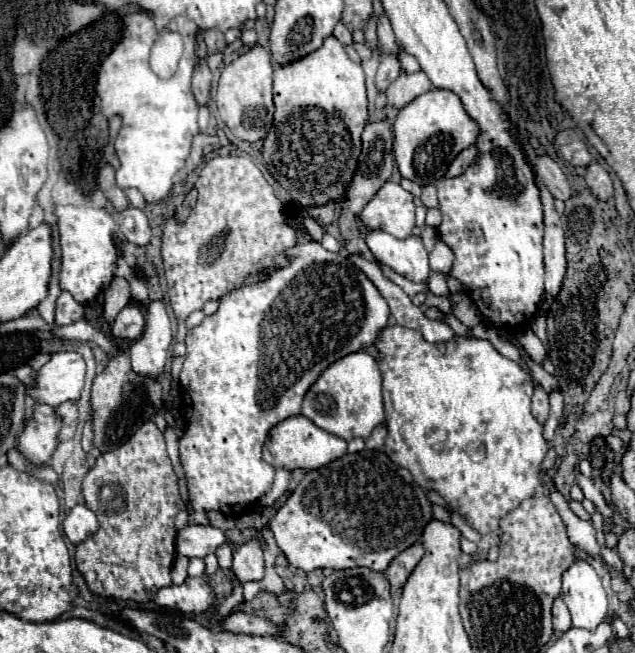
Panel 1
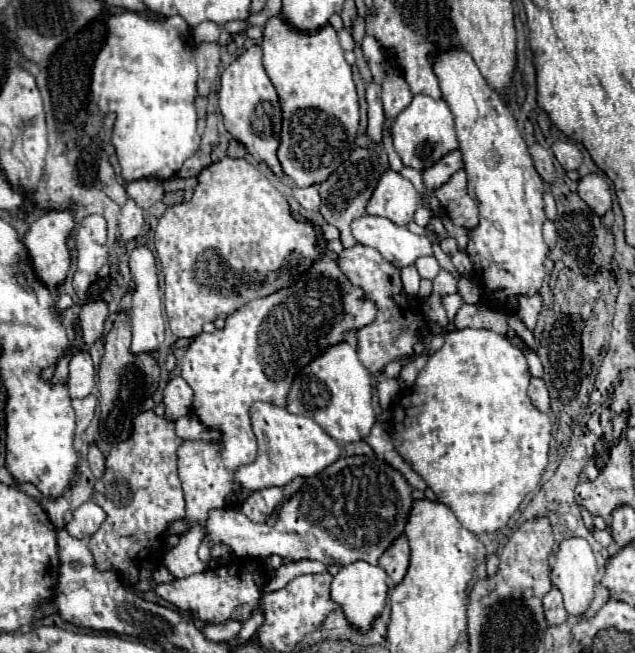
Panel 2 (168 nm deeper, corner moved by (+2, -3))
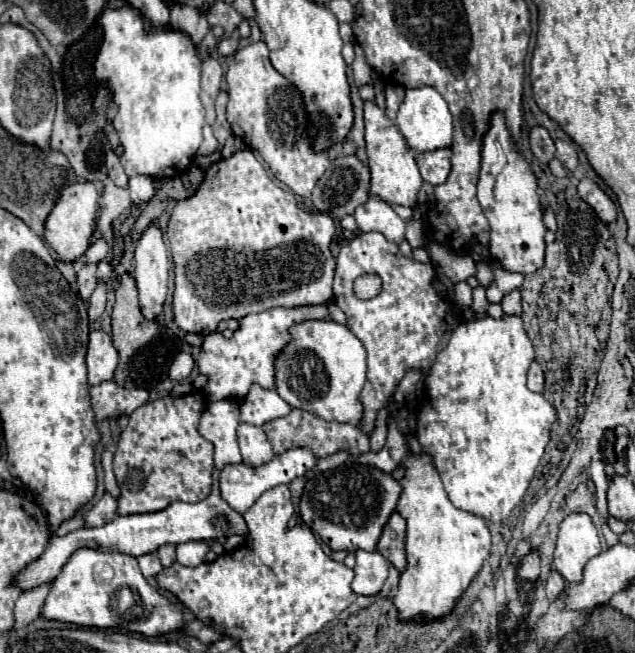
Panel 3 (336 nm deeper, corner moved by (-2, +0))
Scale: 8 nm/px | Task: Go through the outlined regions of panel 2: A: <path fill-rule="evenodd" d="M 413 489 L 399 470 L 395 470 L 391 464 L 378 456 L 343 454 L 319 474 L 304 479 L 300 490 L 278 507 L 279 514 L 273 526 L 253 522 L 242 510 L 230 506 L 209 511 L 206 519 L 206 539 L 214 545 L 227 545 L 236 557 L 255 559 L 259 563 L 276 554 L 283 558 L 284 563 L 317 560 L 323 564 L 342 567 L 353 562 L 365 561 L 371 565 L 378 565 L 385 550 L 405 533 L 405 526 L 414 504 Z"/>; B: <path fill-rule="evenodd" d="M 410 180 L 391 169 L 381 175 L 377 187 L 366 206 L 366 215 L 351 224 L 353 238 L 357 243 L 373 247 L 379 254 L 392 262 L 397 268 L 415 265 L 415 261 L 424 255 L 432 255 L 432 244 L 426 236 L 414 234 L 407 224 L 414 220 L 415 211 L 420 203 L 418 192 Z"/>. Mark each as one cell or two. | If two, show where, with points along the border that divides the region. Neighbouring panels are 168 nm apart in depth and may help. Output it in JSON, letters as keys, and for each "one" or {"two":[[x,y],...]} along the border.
{"A":"one","B":{"two":[[366,215],[386,217],[394,223],[406,227]]}}

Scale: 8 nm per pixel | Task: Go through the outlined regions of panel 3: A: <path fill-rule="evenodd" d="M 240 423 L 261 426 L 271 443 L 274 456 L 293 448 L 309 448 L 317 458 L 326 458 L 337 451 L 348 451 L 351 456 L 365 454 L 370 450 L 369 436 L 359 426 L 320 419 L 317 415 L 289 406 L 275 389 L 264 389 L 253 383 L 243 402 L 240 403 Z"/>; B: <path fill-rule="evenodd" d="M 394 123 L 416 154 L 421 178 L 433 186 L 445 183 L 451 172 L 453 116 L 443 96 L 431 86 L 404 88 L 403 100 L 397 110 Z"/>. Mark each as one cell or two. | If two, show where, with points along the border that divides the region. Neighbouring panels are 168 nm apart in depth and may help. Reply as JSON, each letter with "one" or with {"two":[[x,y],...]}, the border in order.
{"A":{"two":[[292,408],[287,414],[268,420],[261,426]]},"B":{"two":[[449,148],[434,148],[415,153]]}}

